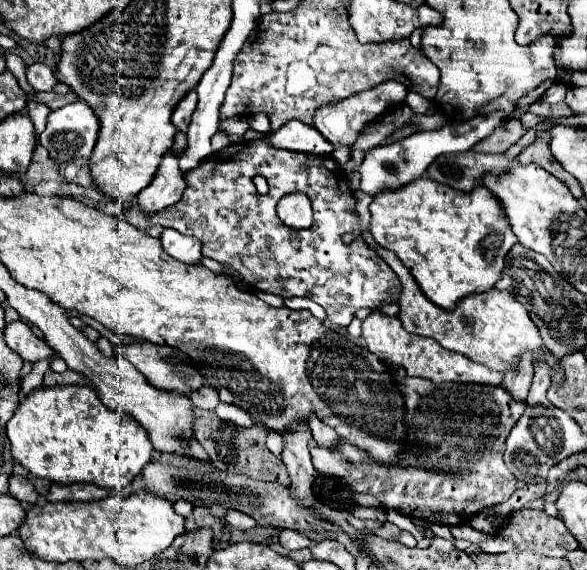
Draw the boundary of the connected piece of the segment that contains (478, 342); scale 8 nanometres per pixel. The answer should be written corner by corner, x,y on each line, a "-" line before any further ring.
378,246
378,254
396,272
396,276
402,282
398,318
402,320
402,326
406,332
434,338
442,348
460,352
466,358
470,358
478,364
484,364
496,372
506,372
506,370
516,368
522,354
532,352
534,362
542,360
554,370
554,374
552,374
554,384
564,382
564,370
560,366
560,360
556,360
544,348
544,342
540,338
536,324
530,320
528,312
522,308
522,304
510,292
500,292
500,290
492,288
484,294
472,294
472,296
466,296
464,300
460,300
456,310
446,312
446,310
434,306
430,300
426,300
426,296
420,292
418,284
412,280
410,272
400,264
400,260
396,260
396,256
392,256
392,252

